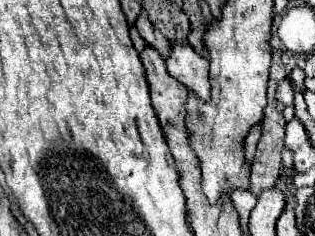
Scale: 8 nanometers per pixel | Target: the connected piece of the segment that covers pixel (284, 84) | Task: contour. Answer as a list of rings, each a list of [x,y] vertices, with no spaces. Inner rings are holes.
[[[287,79],[279,83],[279,91],[277,91],[277,101],[279,101],[279,103],[283,103],[285,107],[293,103],[293,89],[291,89],[291,85],[289,85],[289,81],[287,81]]]

